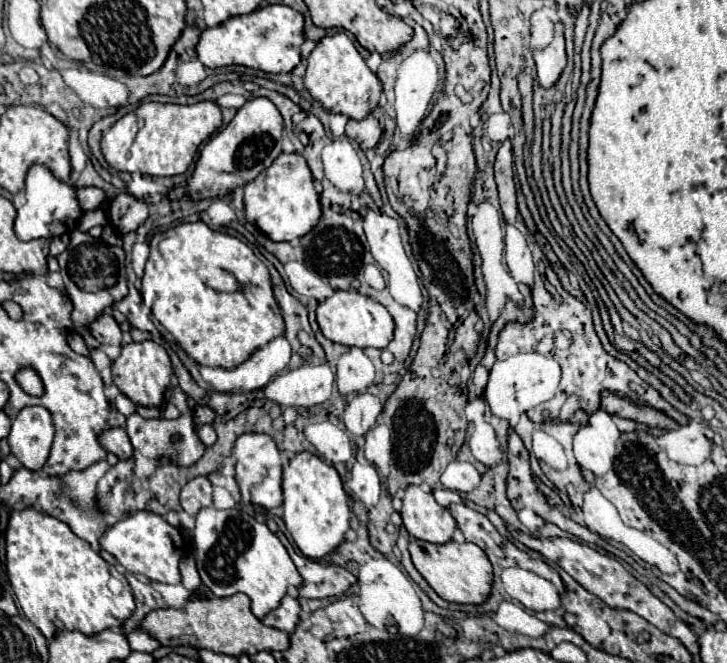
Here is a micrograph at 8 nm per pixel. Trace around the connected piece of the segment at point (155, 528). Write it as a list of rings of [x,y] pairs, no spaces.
[[[138,511],[108,527],[106,533],[100,537],[100,547],[112,553],[116,561],[130,573],[144,575],[148,577],[148,581],[156,583],[180,583],[178,565],[184,555],[182,539],[184,537],[180,529],[168,525],[164,517],[150,511]]]

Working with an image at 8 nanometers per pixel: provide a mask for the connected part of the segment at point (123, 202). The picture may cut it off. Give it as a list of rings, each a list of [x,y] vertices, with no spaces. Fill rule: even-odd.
[[[120,193],[110,201],[108,221],[122,235],[136,231],[146,219],[148,219],[148,205],[140,203],[136,197],[128,193]]]

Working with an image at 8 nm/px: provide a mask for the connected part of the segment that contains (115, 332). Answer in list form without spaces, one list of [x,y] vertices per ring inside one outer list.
[[[98,315],[98,319],[90,325],[92,335],[98,339],[98,343],[108,343],[108,345],[122,345],[122,331],[118,323],[114,321],[112,315]]]

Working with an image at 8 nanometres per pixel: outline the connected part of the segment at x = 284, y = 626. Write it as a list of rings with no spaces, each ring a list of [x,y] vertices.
[[[286,595],[280,601],[280,605],[264,617],[264,623],[288,633],[294,631],[298,621],[300,621],[300,603],[296,597],[290,597],[290,595]]]

